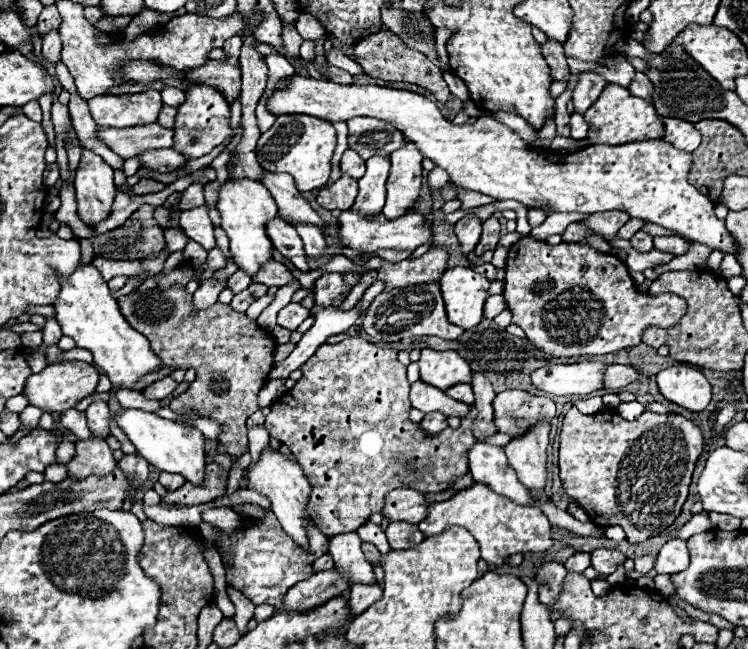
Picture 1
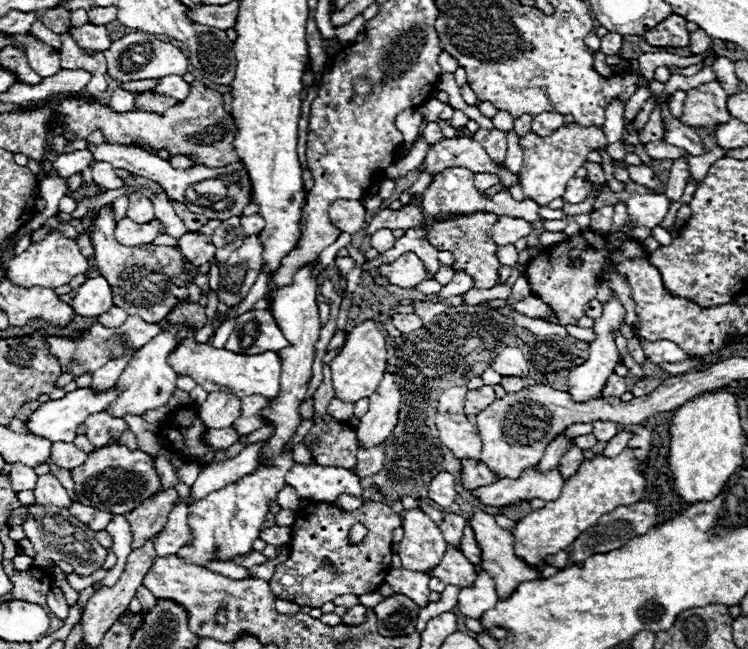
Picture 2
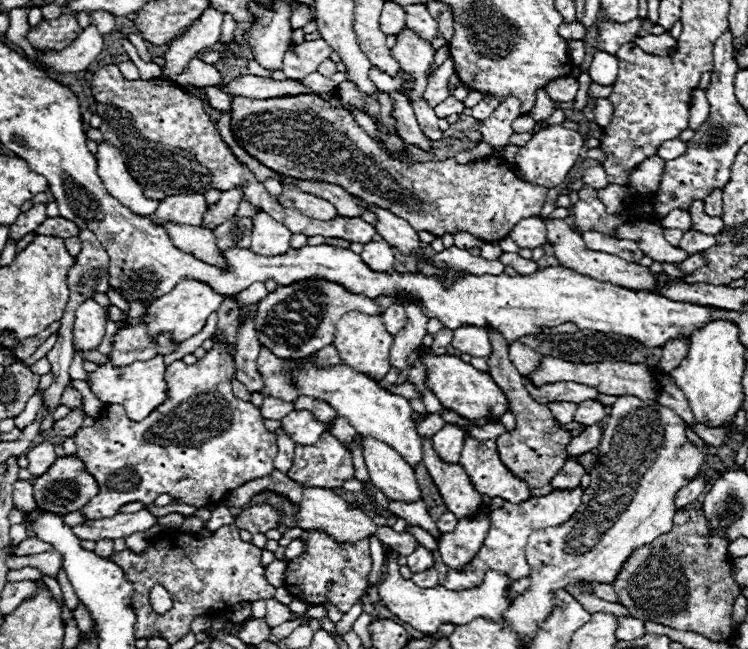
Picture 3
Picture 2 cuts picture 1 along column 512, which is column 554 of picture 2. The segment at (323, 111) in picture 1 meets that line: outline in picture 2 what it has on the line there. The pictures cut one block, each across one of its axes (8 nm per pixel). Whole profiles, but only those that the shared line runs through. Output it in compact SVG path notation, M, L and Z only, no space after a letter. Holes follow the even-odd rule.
M564 124L560 130L552 132L546 138L540 138L534 132L528 132L526 136L520 138L520 146L524 150L524 164L522 164L522 170L520 170L522 190L524 190L526 198L534 200L540 206L548 206L552 200L562 198L566 182L570 178L574 178L574 172L582 166L582 162L586 162L588 152L604 150L614 160L622 160L626 156L626 150L624 150L622 142L610 144L606 148L606 136L600 128L596 128L596 126L578 128L576 124L570 124L570 126Z

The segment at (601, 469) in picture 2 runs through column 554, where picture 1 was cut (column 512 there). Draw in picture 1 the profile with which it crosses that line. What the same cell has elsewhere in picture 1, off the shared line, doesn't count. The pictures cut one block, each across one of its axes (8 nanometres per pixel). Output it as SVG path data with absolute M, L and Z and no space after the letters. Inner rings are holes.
M474 484L470 488L460 490L450 500L430 504L426 520L422 520L418 526L424 532L424 536L430 536L440 534L450 524L464 526L472 532L472 536L480 544L482 558L490 566L502 566L506 556L516 552L546 552L554 544L550 522L544 516L544 512L540 512L540 508L520 506L514 500L508 500L506 496L492 492L486 484Z

